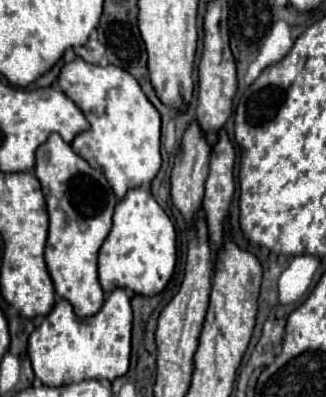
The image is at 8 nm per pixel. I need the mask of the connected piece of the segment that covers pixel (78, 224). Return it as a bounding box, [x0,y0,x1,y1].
[35,133,117,317]

